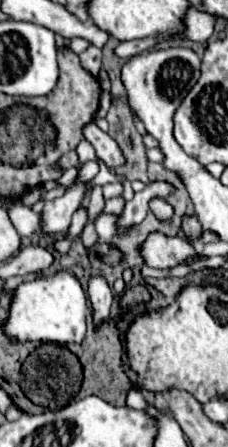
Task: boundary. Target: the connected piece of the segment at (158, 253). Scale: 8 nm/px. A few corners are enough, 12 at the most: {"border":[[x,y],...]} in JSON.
{"border":[[146,236],[140,256],[150,268],[174,268],[196,252],[188,240]]}

